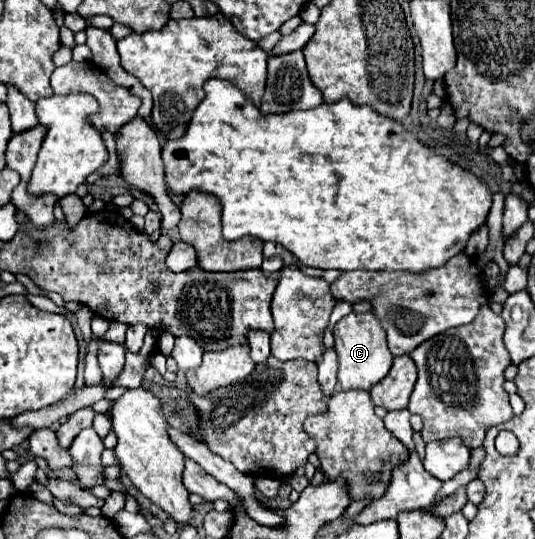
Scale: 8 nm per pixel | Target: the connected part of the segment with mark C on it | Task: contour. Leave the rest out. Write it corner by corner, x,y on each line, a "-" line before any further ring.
373,311
367,313
349,313
335,327
335,351
339,355
339,387
341,389
363,389
369,391
375,383
379,383
391,369
393,355
387,347
385,329

